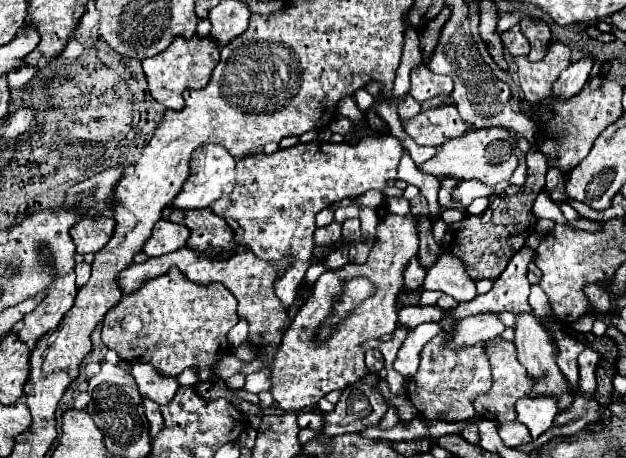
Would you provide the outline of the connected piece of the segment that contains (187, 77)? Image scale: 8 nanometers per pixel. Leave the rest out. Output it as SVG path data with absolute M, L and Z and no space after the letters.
M174 38L168 50L162 54L156 54L152 58L142 60L142 68L148 80L148 90L158 100L162 106L172 108L172 110L182 110L184 108L184 90L200 90L208 84L210 74L220 60L220 48L214 42L214 38Z

